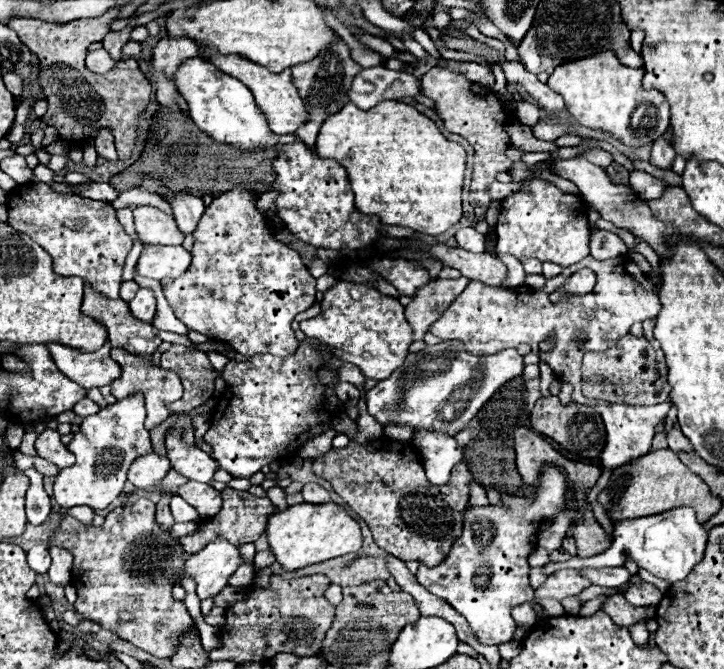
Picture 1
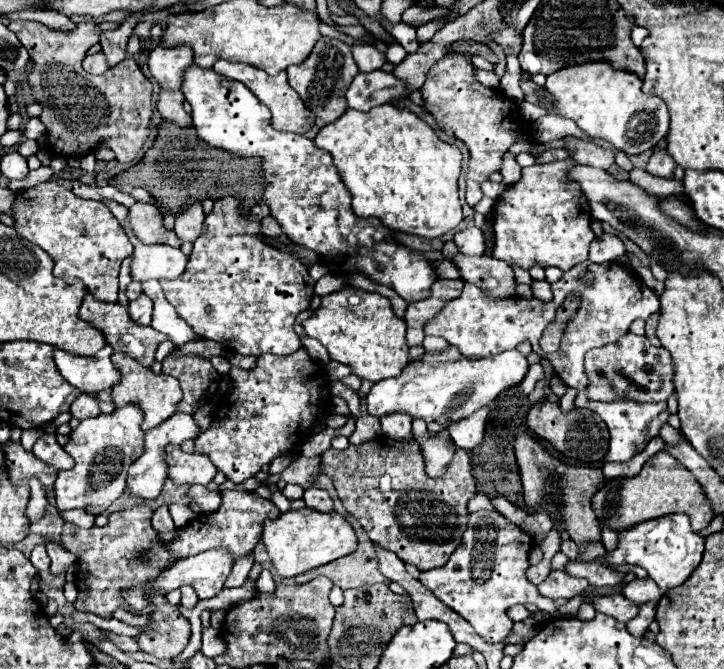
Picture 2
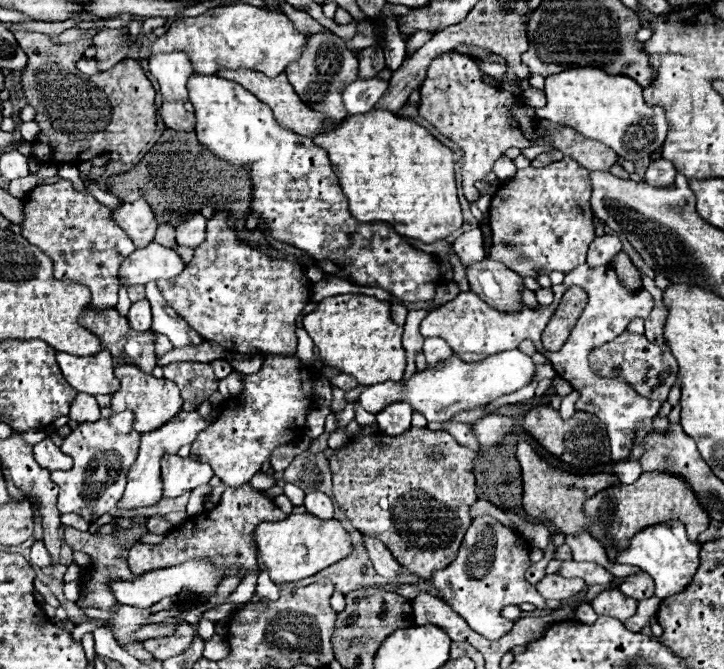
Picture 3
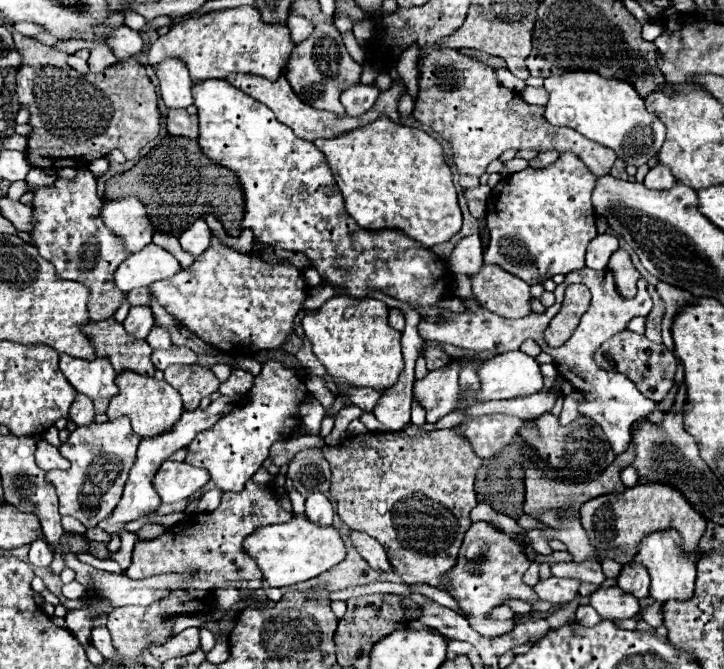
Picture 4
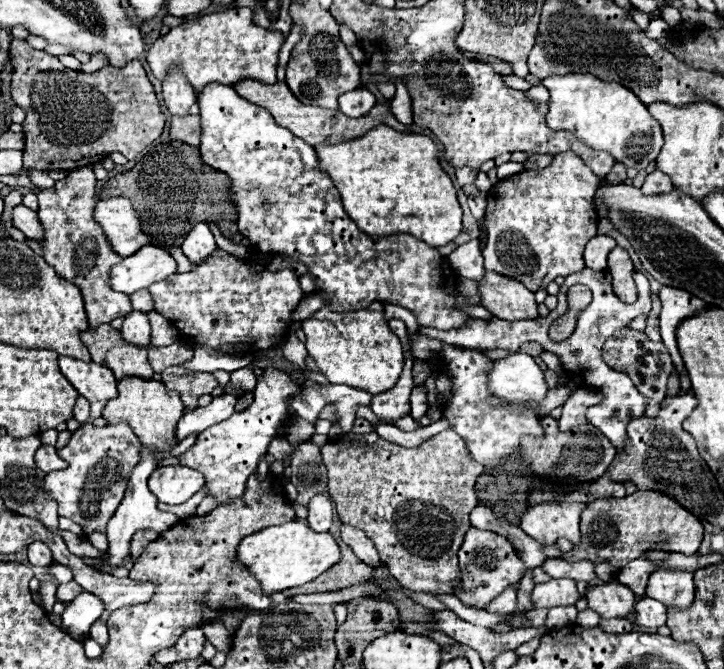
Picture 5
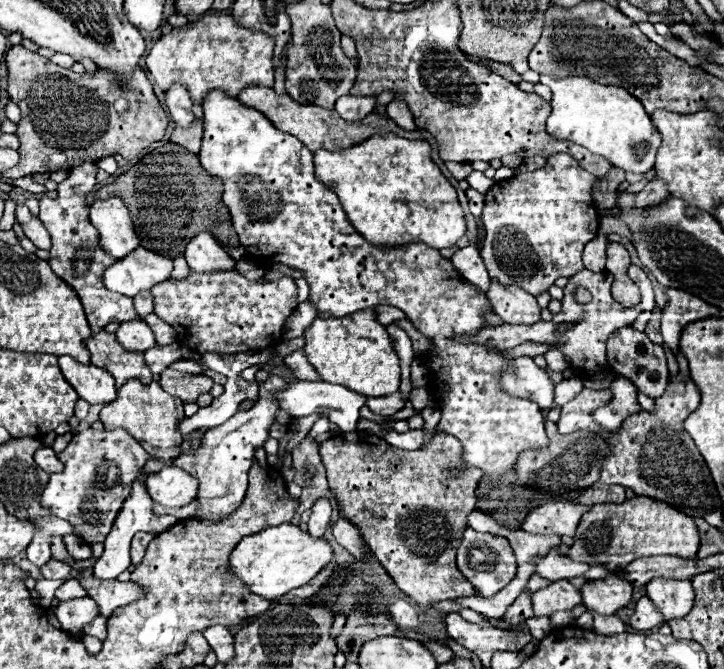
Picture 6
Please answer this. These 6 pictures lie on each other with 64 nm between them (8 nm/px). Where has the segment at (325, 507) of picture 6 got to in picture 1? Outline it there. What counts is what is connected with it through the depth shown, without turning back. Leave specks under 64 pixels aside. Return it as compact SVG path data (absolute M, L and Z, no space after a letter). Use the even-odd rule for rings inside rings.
M316 482L304 484L302 496L304 496L304 500L310 502L310 504L324 504L324 502L330 502L328 490L324 490L324 488L322 488L320 484L316 484Z

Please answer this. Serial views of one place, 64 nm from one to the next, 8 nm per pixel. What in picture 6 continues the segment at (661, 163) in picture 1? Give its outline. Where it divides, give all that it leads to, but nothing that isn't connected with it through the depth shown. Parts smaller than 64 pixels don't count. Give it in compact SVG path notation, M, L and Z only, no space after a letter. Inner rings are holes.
M652 178L648 180L648 184L644 186L642 192L638 192L638 198L636 198L636 206L654 206L654 204L660 204L662 200L666 200L670 196L668 188L666 188L666 182L660 180L660 178Z

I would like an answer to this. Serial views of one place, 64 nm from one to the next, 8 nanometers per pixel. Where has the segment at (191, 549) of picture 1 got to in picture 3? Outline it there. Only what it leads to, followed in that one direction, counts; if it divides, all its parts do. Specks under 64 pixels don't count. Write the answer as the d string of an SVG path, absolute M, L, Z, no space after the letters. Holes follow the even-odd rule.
M248 484L242 488L226 488L222 494L218 506L210 512L188 516L182 524L172 528L162 544L136 544L128 554L130 570L136 574L168 568L174 564L182 564L182 560L196 560L196 558L212 558L216 566L226 568L226 576L234 574L238 568L244 570L244 576L250 570L256 570L256 546L254 546L254 530L262 522L276 522L286 518L278 506L264 498L260 490L250 488Z

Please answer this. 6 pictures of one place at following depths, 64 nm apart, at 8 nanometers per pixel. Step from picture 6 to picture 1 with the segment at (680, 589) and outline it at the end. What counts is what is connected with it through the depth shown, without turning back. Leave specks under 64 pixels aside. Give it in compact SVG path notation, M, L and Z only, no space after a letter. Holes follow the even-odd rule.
M682 506L674 510L666 510L654 516L642 516L642 518L630 518L624 522L614 522L614 542L612 546L592 558L576 558L566 560L564 568L610 568L610 566L622 566L626 560L634 560L640 568L646 568L658 578L664 578L668 582L678 582L688 576L688 572L702 560L704 548L708 540L706 526L698 520L694 508Z

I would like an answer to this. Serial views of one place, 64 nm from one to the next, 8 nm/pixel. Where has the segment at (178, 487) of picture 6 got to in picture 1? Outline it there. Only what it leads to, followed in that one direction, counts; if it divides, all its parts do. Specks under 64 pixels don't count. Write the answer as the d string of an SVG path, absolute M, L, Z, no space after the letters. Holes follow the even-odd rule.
M166 434L166 450L172 462L172 468L184 474L188 480L210 482L218 464L204 450L194 444L186 444L178 434Z

